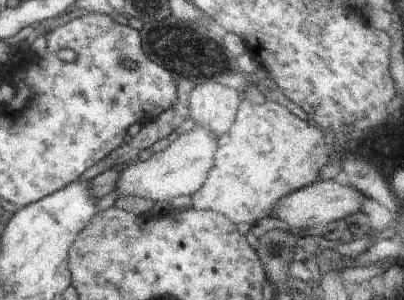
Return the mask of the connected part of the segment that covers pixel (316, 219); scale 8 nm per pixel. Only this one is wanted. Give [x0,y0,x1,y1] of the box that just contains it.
[274,178,370,232]

